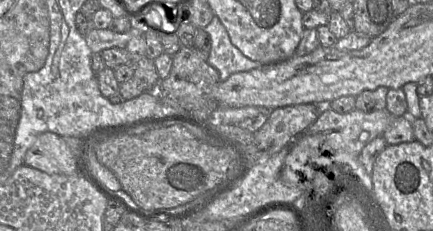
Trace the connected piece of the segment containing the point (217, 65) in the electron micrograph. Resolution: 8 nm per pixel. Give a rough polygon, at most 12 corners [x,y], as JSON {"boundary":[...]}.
{"boundary":[[214,17],[207,62],[225,81],[236,72],[261,67],[232,44]]}

